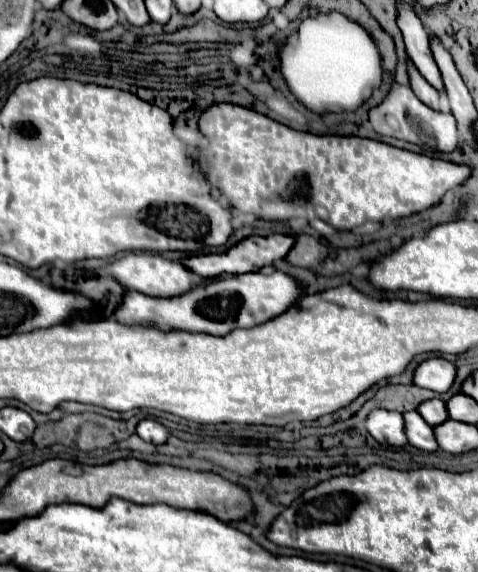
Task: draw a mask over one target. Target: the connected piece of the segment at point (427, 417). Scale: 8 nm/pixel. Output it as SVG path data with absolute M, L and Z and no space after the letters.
M428 399L424 403L418 405L418 413L422 415L422 419L428 423L428 425L440 425L448 419L448 413L446 413L446 405L444 401L440 399Z

